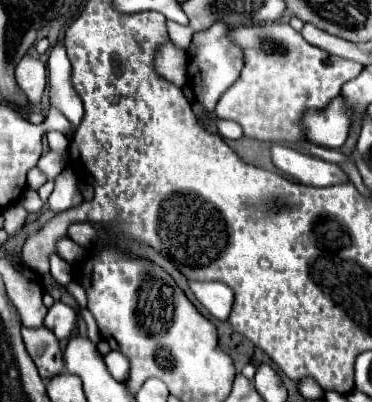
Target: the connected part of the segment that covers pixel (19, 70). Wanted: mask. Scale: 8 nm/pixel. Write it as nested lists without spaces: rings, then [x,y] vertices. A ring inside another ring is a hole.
[[[26,54],[18,66],[16,66],[16,82],[18,86],[24,90],[24,94],[28,96],[28,100],[32,104],[38,104],[44,88],[46,88],[46,80],[48,80],[48,70],[46,64],[32,54]]]

